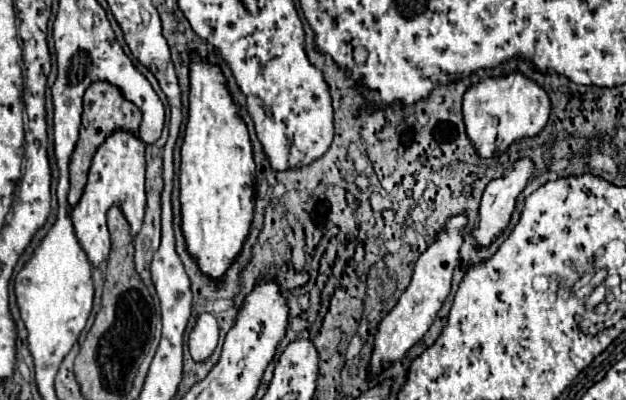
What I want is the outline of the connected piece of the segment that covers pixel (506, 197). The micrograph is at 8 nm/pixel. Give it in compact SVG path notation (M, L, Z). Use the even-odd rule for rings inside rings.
M519 158L511 164L511 170L487 184L479 210L479 226L473 230L473 236L479 246L489 246L507 226L515 200L527 182L533 178L535 164L531 158Z

